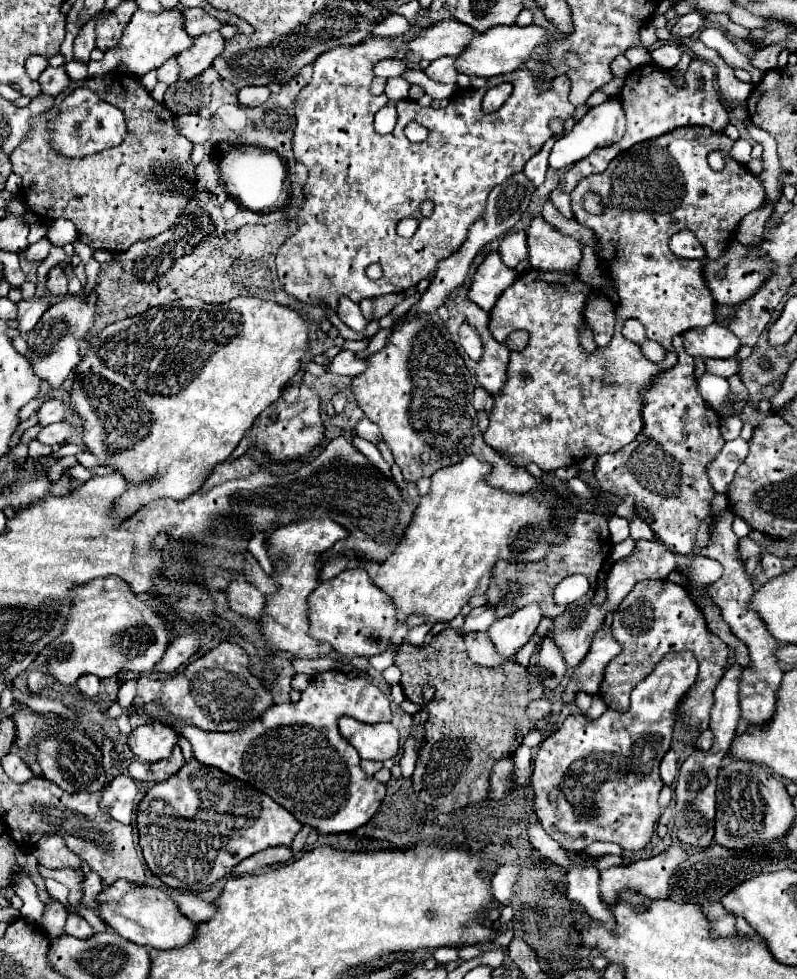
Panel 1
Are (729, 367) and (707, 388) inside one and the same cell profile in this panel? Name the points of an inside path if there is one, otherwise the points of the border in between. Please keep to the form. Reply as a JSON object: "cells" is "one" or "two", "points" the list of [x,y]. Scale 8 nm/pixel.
{"cells":"two","points":[[705,372],[709,372],[710,374],[715,374],[716,376],[721,376],[728,379]]}

